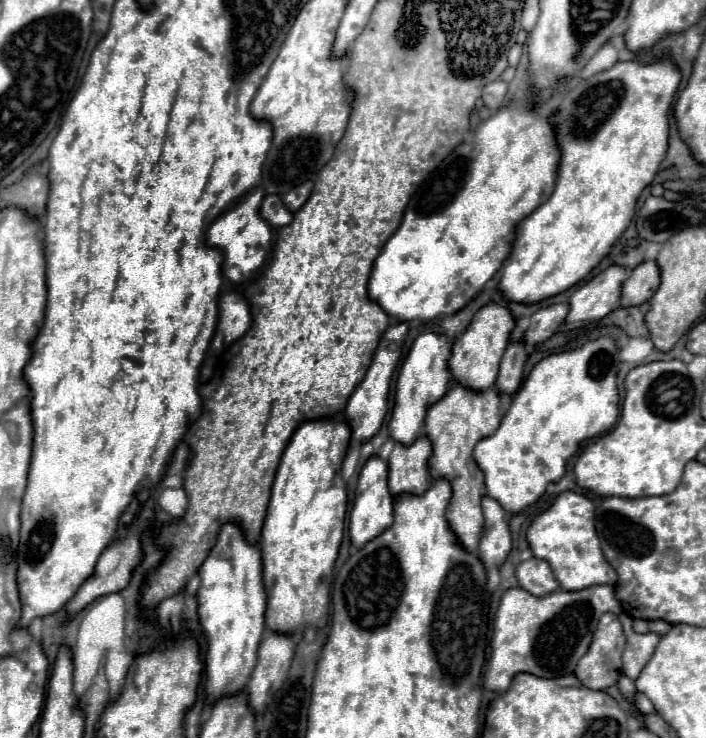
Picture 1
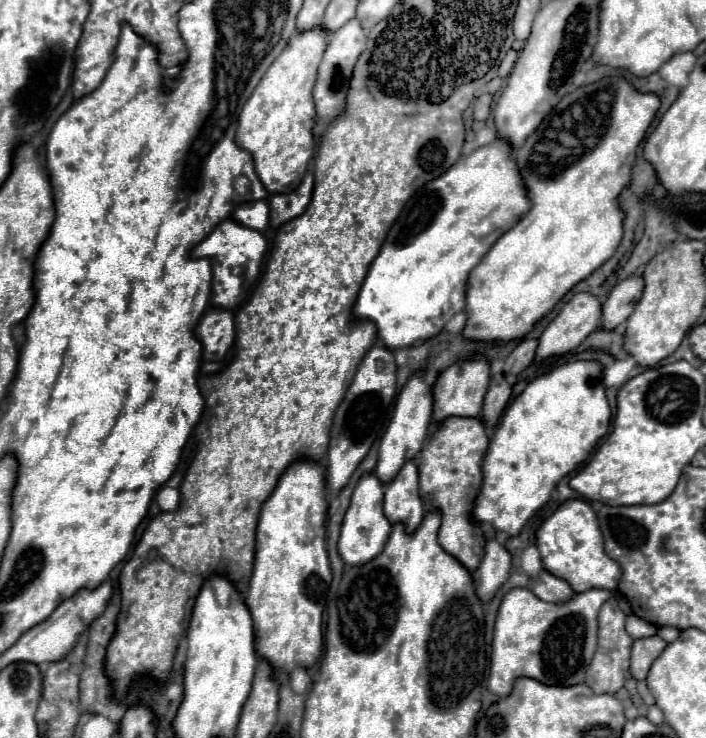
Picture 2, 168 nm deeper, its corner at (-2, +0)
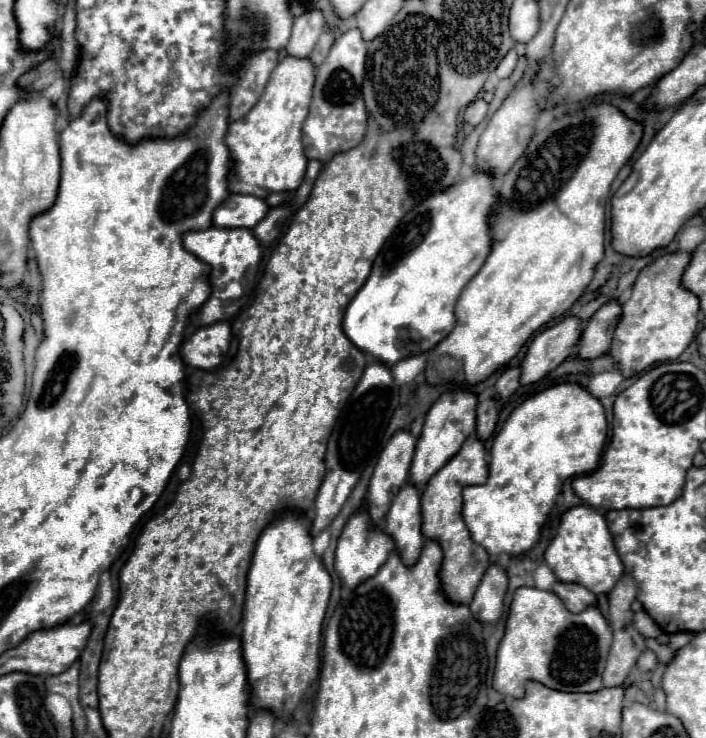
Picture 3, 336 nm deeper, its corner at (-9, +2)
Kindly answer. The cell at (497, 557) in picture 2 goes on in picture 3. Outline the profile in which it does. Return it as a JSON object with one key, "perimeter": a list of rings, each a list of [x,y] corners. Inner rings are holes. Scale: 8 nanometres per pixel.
{"perimeter":[[[491,565],[477,587],[469,605],[473,617],[481,623],[495,625],[503,615],[503,599],[507,591],[507,573],[499,565]]]}

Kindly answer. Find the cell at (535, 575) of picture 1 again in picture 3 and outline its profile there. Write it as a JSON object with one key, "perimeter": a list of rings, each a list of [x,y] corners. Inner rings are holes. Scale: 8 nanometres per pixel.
{"perimeter":[[[557,581],[553,587],[553,593],[563,601],[563,605],[567,605],[567,609],[571,613],[581,613],[583,609],[597,605],[597,595],[591,593],[589,589],[585,589],[583,585],[577,585],[577,583]]]}

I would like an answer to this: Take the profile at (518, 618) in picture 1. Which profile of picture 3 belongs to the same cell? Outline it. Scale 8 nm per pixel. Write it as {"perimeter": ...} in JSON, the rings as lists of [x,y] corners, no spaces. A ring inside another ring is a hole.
{"perimeter":[[[519,587],[509,607],[505,637],[501,639],[499,649],[497,649],[493,689],[503,695],[519,699],[525,693],[527,681],[539,681],[545,687],[557,689],[557,691],[595,693],[603,689],[601,675],[603,675],[605,661],[611,649],[611,641],[613,641],[613,633],[597,607],[589,607],[583,613],[569,613],[555,593],[541,591],[537,587]]]}

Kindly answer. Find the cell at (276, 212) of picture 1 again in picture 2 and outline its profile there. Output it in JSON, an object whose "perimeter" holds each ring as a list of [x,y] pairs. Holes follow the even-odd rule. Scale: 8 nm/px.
{"perimeter":[[[260,199],[260,201],[250,201],[250,203],[244,203],[240,205],[232,217],[250,227],[250,229],[256,229],[256,231],[264,231],[268,225],[270,225],[270,203],[268,199]]]}

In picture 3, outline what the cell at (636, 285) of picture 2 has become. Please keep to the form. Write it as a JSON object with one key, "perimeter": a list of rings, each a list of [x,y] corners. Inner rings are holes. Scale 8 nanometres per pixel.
{"perimeter":[[[609,301],[603,305],[583,327],[581,341],[577,349],[579,359],[597,359],[601,355],[607,355],[611,341],[613,341],[613,329],[621,317],[621,305],[617,301]]]}

